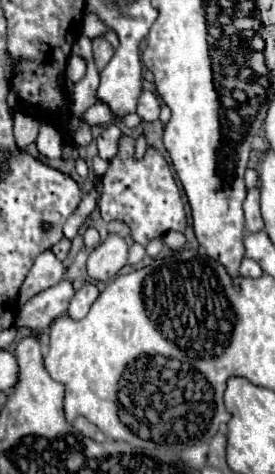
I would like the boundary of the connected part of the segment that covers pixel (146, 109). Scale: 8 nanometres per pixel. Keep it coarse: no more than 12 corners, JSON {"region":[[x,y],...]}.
{"region":[[150,91],[138,97],[136,113],[142,121],[156,121],[160,115],[158,97]]}

